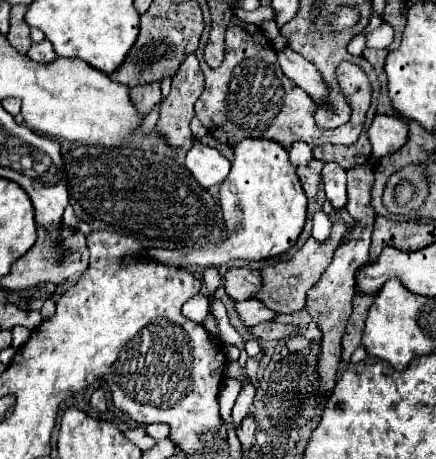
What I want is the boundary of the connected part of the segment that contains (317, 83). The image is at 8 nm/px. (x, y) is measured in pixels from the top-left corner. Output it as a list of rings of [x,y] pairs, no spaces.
[[[285,46],[283,50],[277,52],[279,64],[283,68],[283,72],[299,86],[303,88],[315,102],[321,102],[327,94],[327,86],[321,78],[321,74],[317,72],[317,68],[307,62],[301,54],[297,54],[295,50],[291,50],[289,46]]]

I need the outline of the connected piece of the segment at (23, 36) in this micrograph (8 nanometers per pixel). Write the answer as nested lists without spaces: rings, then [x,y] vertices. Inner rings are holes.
[[[15,4],[11,8],[11,28],[9,28],[9,34],[7,34],[9,44],[13,48],[17,48],[21,54],[25,54],[31,46],[29,24],[25,22],[25,12],[27,12],[25,4]]]

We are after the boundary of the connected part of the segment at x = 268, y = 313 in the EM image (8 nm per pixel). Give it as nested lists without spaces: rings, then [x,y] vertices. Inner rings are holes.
[[[257,298],[237,302],[237,312],[241,314],[245,326],[255,326],[255,324],[261,324],[261,322],[269,322],[269,320],[273,320],[277,316],[263,302],[257,302]]]

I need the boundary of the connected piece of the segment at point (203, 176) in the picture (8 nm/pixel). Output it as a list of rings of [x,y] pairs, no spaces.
[[[195,142],[185,156],[185,166],[203,188],[221,184],[231,170],[231,162],[217,148]]]

